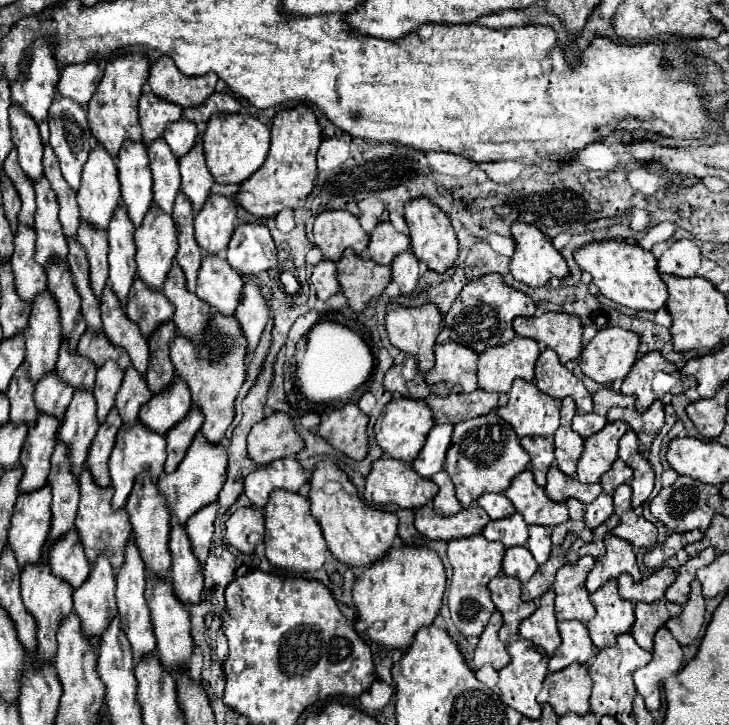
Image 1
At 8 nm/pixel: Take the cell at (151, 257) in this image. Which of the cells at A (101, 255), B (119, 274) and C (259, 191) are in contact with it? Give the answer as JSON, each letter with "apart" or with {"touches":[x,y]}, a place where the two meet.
{"A":"apart","B":{"touches":[136,251]},"C":"apart"}

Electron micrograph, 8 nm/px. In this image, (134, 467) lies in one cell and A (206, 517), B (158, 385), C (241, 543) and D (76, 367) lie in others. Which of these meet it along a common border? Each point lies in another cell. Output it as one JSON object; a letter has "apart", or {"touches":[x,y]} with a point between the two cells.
{"A":"apart","B":"apart","C":"apart","D":"apart"}

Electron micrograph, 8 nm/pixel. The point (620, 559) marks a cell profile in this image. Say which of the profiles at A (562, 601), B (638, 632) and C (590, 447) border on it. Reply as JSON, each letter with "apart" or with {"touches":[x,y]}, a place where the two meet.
{"A":{"touches":[587,576]},"B":"apart","C":"apart"}

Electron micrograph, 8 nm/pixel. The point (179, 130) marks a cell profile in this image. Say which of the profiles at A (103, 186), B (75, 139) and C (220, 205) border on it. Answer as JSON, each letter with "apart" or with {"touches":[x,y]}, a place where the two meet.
{"A":"apart","B":"apart","C":"apart"}

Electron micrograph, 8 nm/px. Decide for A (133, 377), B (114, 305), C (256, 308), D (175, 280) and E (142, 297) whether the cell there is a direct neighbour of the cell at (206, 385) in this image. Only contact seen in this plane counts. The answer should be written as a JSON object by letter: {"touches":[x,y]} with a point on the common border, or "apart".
{"A":"apart","B":"apart","C":{"touches":[242,333]},"D":{"touches":[205,325]},"E":"apart"}

